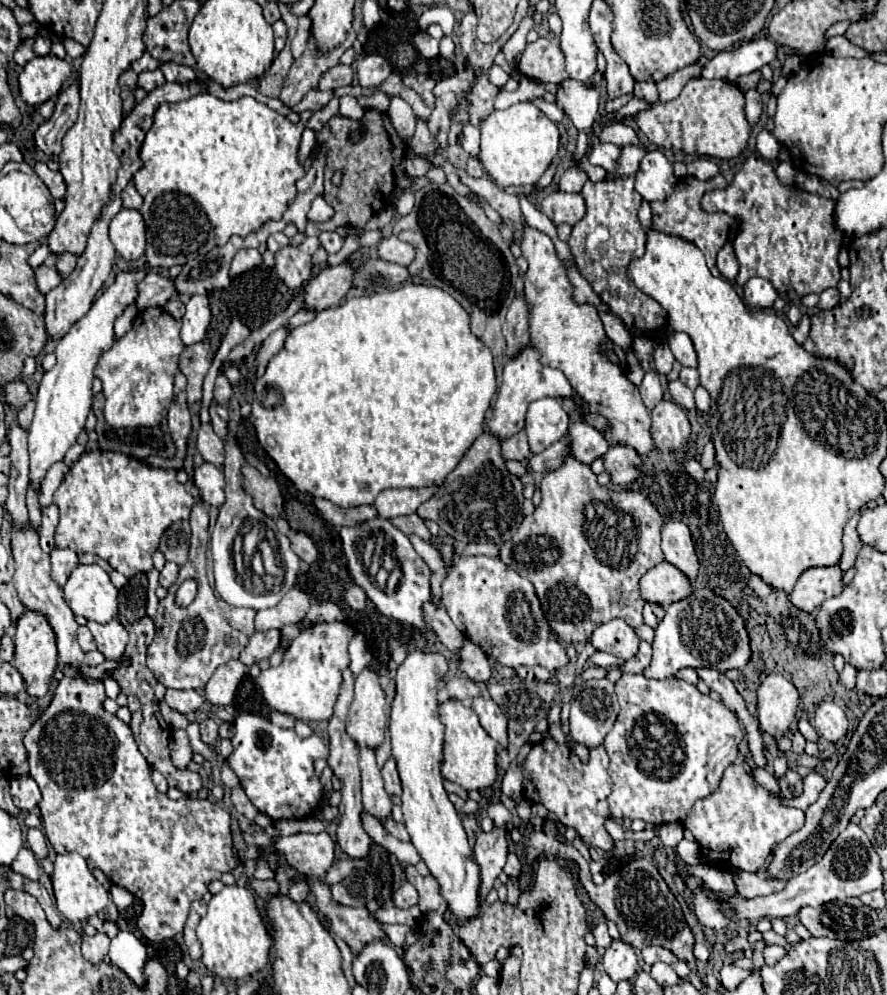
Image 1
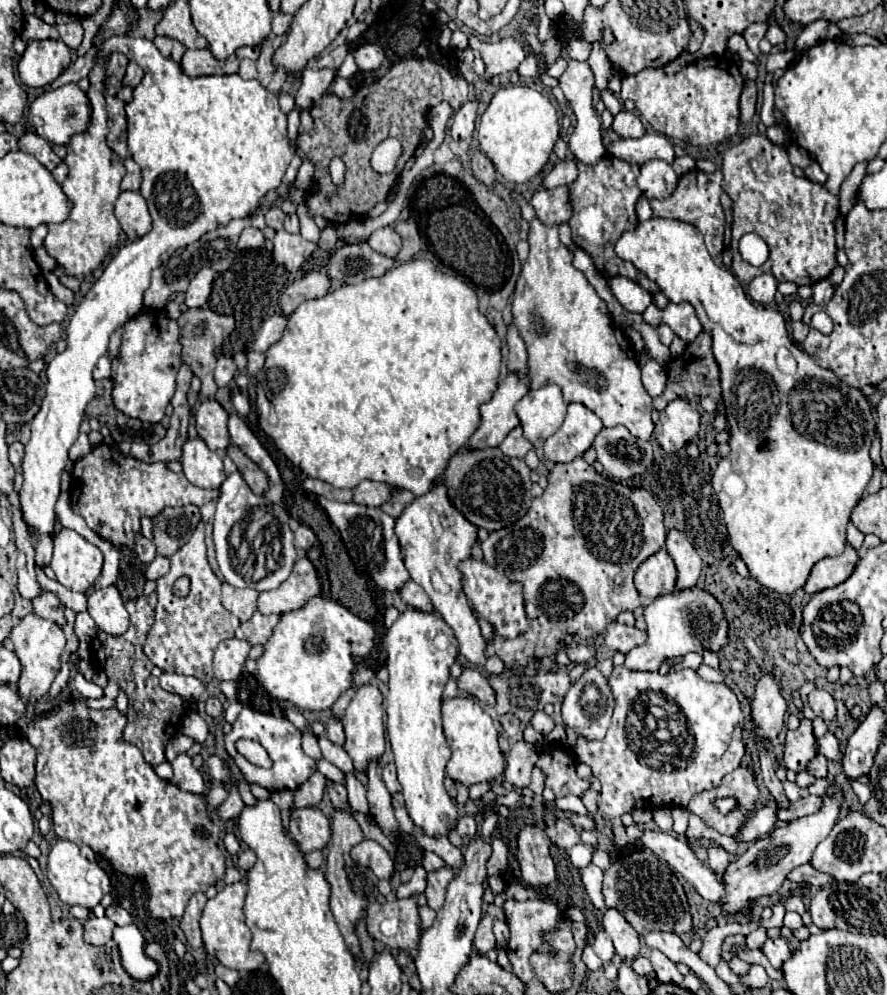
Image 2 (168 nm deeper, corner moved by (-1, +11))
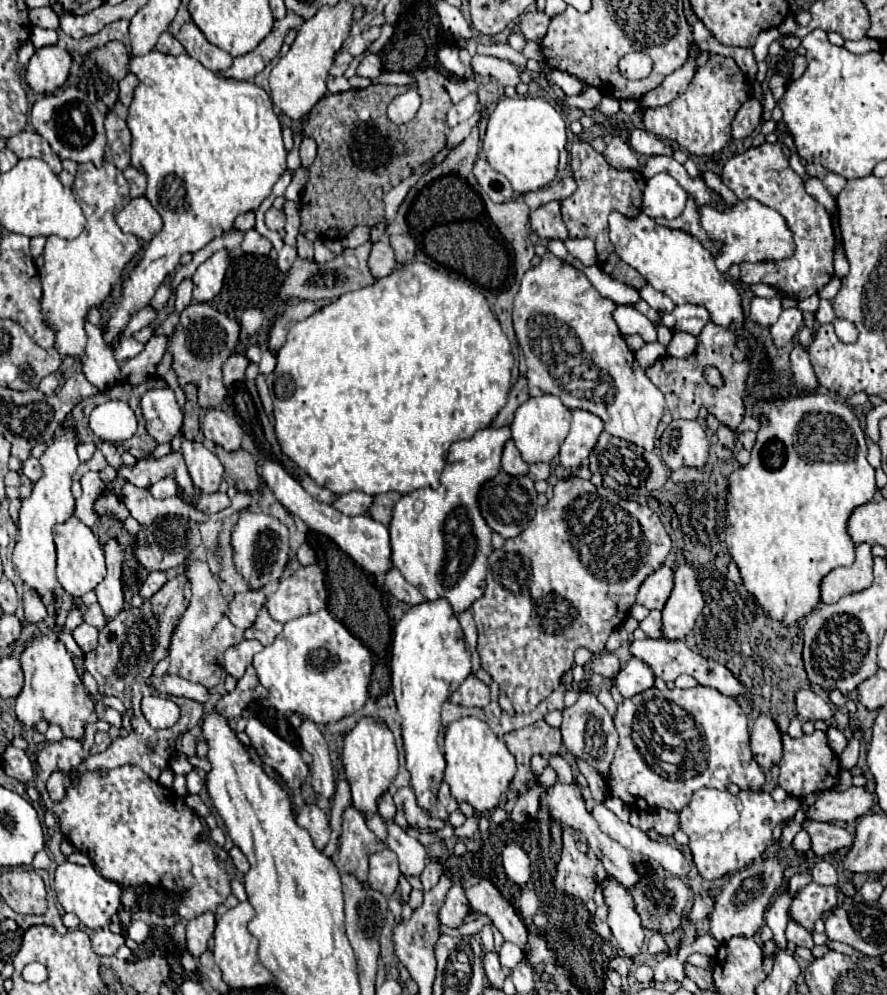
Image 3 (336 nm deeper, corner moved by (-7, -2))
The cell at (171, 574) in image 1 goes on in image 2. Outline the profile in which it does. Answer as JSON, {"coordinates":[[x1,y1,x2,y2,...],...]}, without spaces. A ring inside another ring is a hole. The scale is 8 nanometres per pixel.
{"coordinates":[[157,556,149,566,147,566,147,580,159,580,161,576,165,576,169,572,169,558,163,558,163,556]]}

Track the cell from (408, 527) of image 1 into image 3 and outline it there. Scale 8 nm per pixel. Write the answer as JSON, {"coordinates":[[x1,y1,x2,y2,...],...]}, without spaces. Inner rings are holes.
{"coordinates":[[389,491,389,493,381,493,381,495,377,495,375,497,375,501,373,501,373,505,369,507,369,515,375,519,375,521,379,521,379,523,383,523,383,525,389,525,389,521,391,521,391,513,393,513,393,505,395,505,395,501,399,499,401,495,397,493,397,491]]}

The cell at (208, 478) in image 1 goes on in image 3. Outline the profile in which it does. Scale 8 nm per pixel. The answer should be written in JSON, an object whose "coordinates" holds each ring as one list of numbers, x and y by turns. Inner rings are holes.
{"coordinates":[[183,441,181,453,195,487,203,493,215,493,223,479,223,465,217,455,197,441]]}

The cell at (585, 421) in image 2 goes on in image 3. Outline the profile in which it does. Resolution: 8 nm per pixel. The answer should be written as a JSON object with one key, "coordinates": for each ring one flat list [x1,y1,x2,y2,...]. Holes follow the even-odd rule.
{"coordinates":[[583,409,571,411,573,421,571,421,571,431,567,439,561,445,561,465,565,469,577,469,593,451,599,433,603,431,603,421]]}

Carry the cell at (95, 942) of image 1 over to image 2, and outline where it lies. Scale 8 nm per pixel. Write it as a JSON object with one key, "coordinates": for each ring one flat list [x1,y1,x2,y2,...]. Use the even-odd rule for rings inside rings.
{"coordinates":[[107,916,105,918,87,918,83,920,83,926,85,926,85,940,87,944,93,944,93,946,103,946,111,940,111,932,115,928,115,922,111,922]]}

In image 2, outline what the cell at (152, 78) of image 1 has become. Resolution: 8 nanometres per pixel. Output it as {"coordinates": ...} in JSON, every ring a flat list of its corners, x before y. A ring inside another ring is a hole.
{"coordinates":[[129,62,125,78,123,78,123,84,135,88,139,84,139,80,143,80,143,68,139,68,139,64,135,64,135,62]]}

